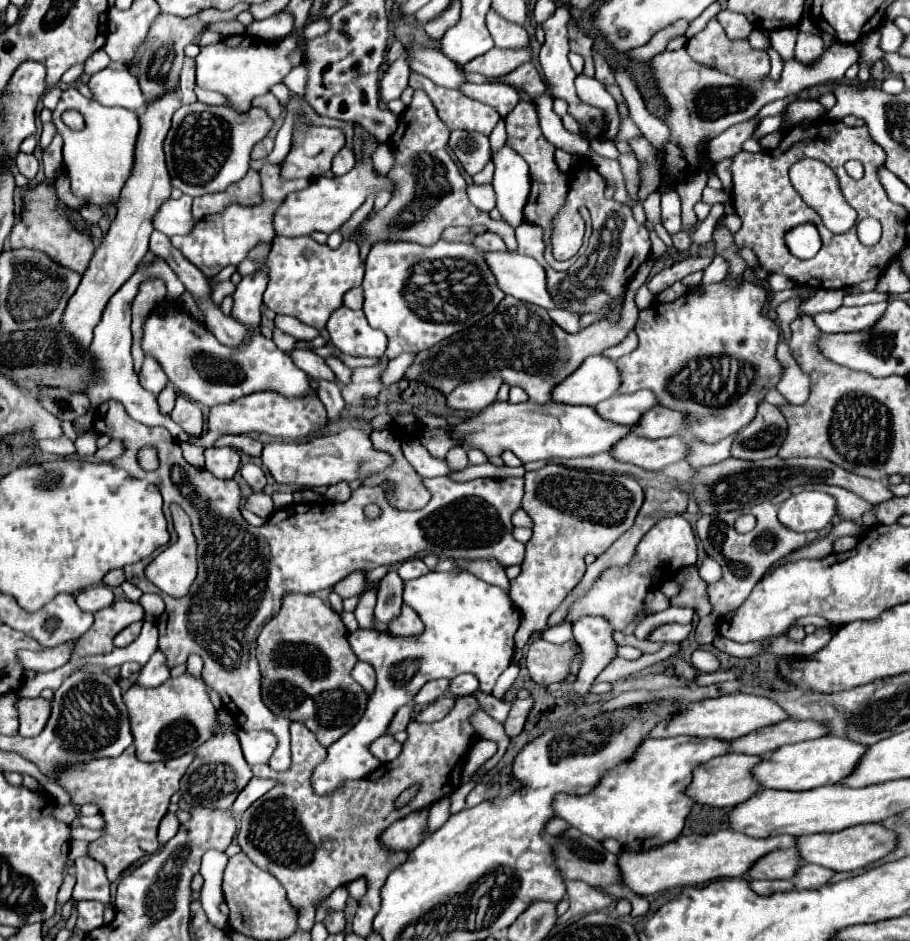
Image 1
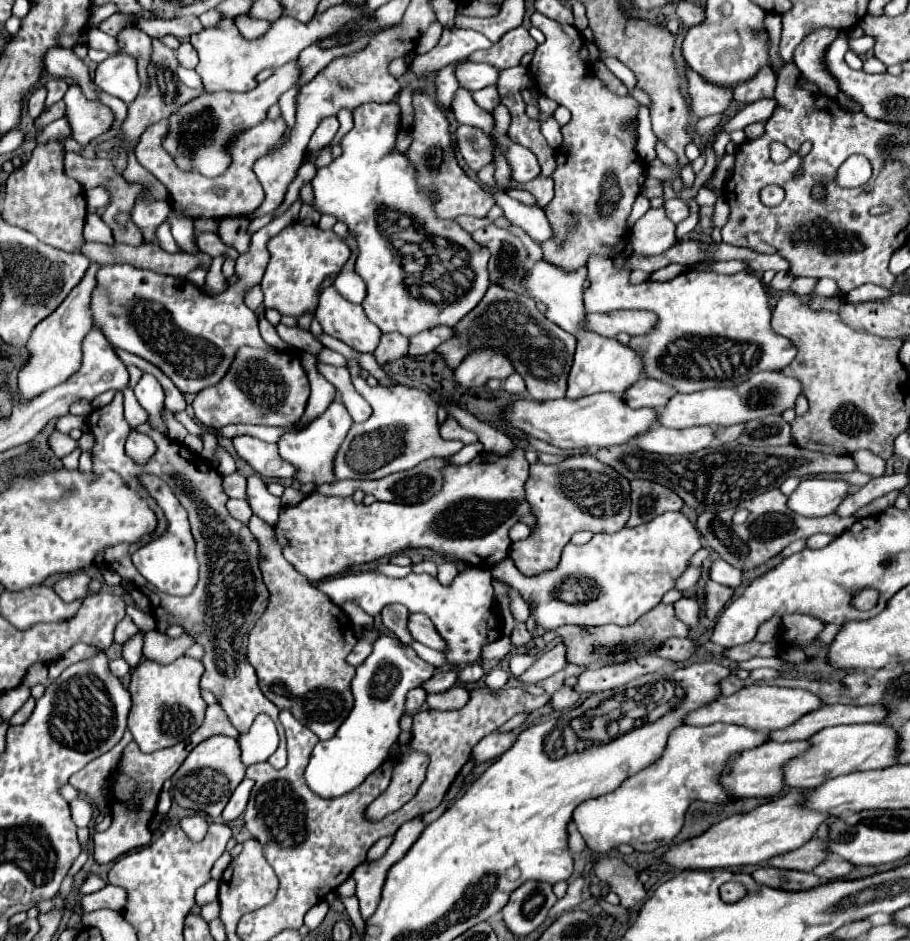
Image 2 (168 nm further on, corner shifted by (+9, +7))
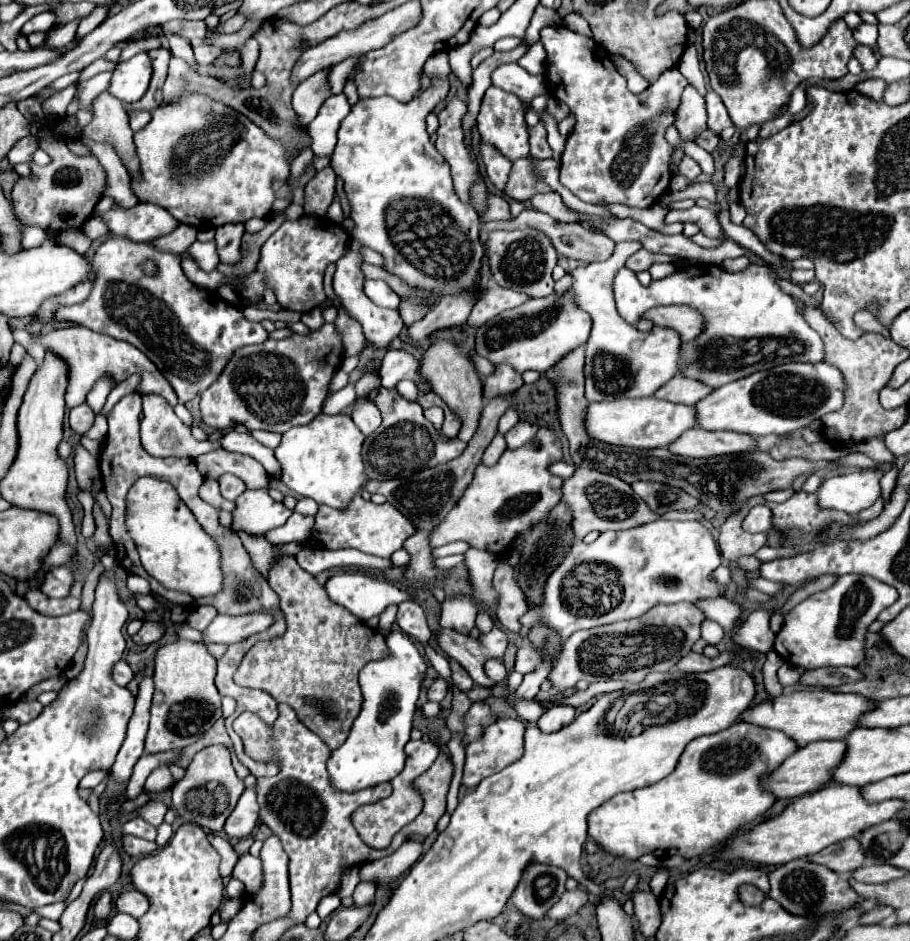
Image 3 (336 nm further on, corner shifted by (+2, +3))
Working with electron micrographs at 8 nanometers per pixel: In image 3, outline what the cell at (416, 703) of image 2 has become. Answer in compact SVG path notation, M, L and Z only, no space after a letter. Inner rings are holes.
M437 678L437 680L431 684L431 688L429 688L429 692L427 692L427 698L433 700L433 702L441 702L441 700L447 696L447 690L449 690L447 682L445 682L443 678Z

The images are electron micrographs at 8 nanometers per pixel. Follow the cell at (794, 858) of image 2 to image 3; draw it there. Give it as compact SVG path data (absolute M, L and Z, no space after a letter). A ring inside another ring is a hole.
M849 838L845 842L827 846L825 850L809 856L809 860L819 862L831 870L837 870L839 874L851 874L853 870L863 866L865 852L861 850L861 844L857 838Z

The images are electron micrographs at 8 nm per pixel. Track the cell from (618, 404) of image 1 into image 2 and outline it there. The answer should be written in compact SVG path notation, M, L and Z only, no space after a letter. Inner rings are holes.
M640 378L634 386L630 386L630 390L626 390L624 398L628 406L634 406L634 408L654 406L654 410L660 410L674 394L676 390L660 380Z

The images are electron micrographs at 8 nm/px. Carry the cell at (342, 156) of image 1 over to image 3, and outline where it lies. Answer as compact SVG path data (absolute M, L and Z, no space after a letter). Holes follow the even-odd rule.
M331 168L319 170L305 186L305 214L325 216L336 192L336 174Z

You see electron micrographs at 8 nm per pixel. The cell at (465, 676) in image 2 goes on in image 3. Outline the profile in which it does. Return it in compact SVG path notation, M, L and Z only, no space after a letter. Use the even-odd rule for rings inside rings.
M489 660L489 662L485 662L485 672L495 682L503 682L509 676L509 670L505 668L505 664L501 660Z

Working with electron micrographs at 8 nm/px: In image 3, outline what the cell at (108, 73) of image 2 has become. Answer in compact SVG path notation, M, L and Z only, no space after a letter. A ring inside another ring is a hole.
M147 52L135 54L131 60L117 64L113 70L109 94L119 98L121 102L137 102L149 88L151 80L151 60Z

